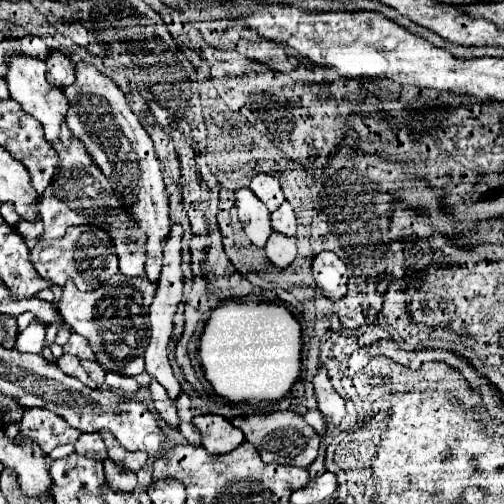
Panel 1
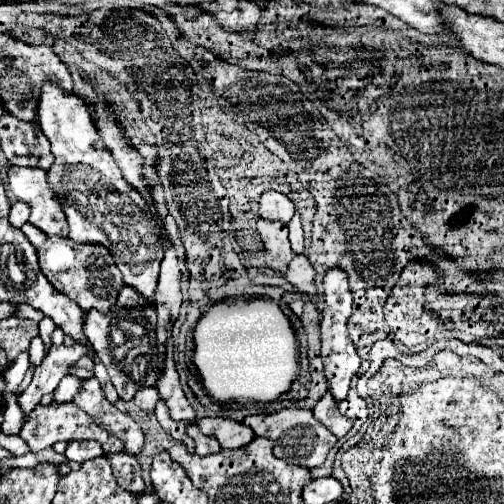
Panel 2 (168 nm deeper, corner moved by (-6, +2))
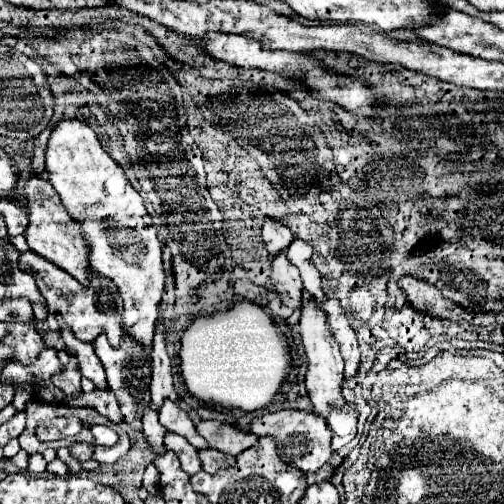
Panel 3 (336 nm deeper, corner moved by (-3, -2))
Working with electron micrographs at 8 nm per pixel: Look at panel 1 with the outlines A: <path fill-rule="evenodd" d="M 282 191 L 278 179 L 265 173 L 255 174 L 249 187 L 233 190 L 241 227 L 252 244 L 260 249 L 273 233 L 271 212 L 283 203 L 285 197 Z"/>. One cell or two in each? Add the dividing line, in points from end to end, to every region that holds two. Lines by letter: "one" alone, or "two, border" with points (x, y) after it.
A: two, border (249, 186), (260, 200), (270, 213)

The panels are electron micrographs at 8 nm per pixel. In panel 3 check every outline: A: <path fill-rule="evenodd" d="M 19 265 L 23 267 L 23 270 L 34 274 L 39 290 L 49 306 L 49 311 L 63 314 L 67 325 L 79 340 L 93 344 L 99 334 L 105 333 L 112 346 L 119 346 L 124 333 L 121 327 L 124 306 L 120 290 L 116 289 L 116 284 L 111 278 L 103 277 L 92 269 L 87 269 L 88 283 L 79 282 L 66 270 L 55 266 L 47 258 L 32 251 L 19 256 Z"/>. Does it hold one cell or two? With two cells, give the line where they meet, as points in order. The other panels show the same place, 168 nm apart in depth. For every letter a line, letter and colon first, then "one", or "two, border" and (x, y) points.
A: one

